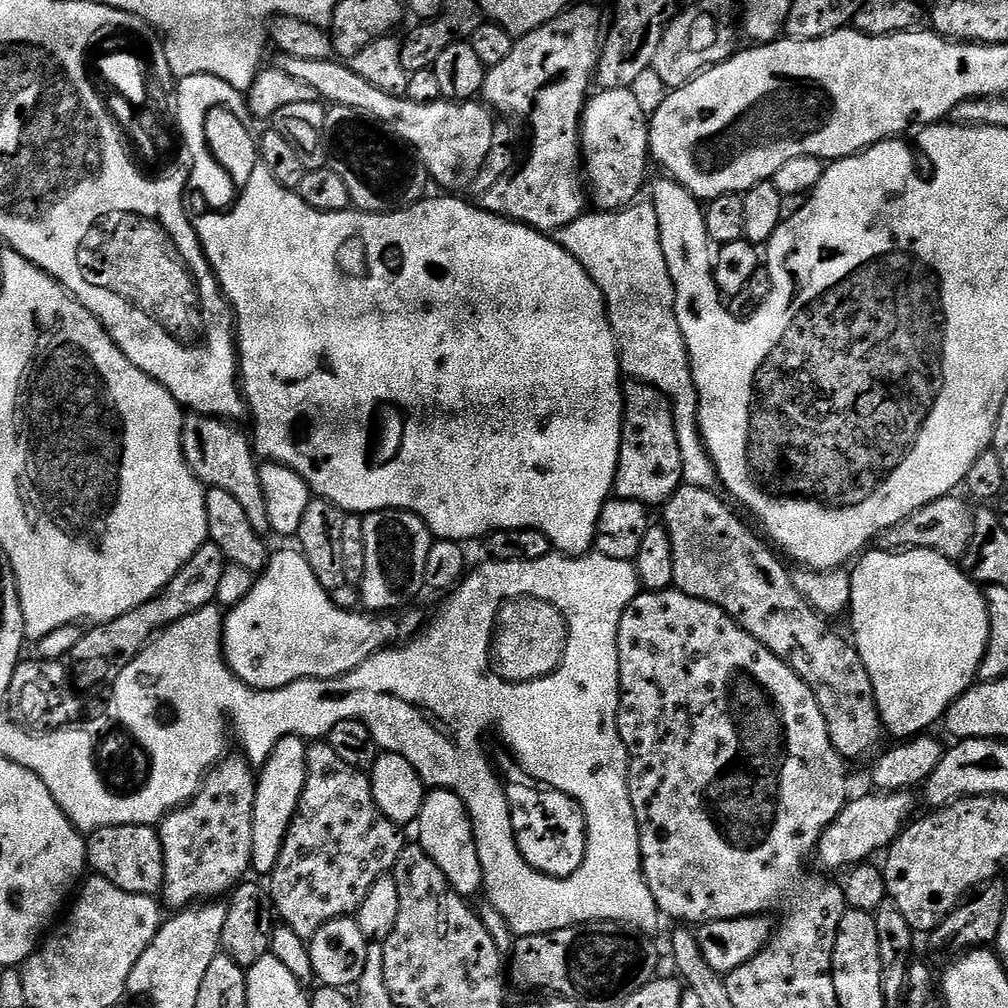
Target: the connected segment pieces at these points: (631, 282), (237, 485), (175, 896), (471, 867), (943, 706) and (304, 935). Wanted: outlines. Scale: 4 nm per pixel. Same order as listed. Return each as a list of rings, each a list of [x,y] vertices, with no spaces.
[[[644,202],[633,203],[631,206],[620,209],[619,212],[602,212],[599,210],[589,211],[587,214],[579,216],[574,222],[570,222],[566,226],[562,226],[554,233],[554,238],[562,247],[573,256],[582,267],[586,270],[586,274],[590,274],[590,278],[598,286],[598,290],[602,290],[604,301],[608,304],[608,317],[612,323],[612,329],[616,335],[616,345],[620,347],[620,371],[625,377],[641,380],[650,386],[657,388],[660,393],[665,396],[672,404],[672,413],[676,419],[676,429],[678,430],[678,446],[682,450],[682,474],[684,475],[684,483],[690,486],[698,486],[699,488],[715,489],[718,484],[716,467],[712,461],[712,455],[708,452],[708,447],[704,445],[704,435],[701,432],[700,420],[700,399],[696,393],[696,383],[692,377],[692,363],[688,357],[688,347],[682,338],[682,330],[678,326],[678,318],[676,317],[676,291],[672,285],[670,278],[670,270],[666,266],[666,258],[662,254],[662,242],[660,241],[660,227],[658,226],[658,214],[651,203]]]
[[[188,414],[184,417],[184,429],[180,435],[180,444],[184,447],[184,457],[186,462],[192,467],[192,473],[197,480],[205,486],[215,486],[222,490],[227,490],[238,498],[242,510],[246,510],[246,518],[250,518],[250,526],[261,534],[272,532],[270,526],[270,514],[266,511],[266,498],[262,494],[262,478],[260,477],[260,464],[254,451],[253,441],[240,428],[235,428],[235,423],[224,418],[214,416],[202,416],[199,414]]]
[[[225,755],[220,763],[204,777],[204,784],[197,790],[193,800],[189,800],[186,804],[181,804],[179,808],[175,808],[169,812],[158,825],[160,833],[160,841],[162,842],[162,854],[164,855],[164,890],[162,900],[165,905],[168,904],[172,910],[183,910],[193,907],[197,902],[208,902],[213,898],[220,898],[225,894],[231,893],[236,885],[245,879],[244,875],[249,875],[252,866],[252,839],[254,838],[254,794],[256,793],[257,773],[254,771],[253,765],[249,763],[243,755],[231,756]]]
[[[433,788],[424,797],[424,805],[420,811],[418,843],[434,862],[438,862],[438,870],[446,874],[446,882],[454,886],[460,896],[473,898],[480,896],[484,886],[482,862],[478,862],[478,846],[472,829],[472,819],[468,816],[466,806],[458,794],[447,792],[445,788]]]
[[[910,548],[907,550],[868,550],[855,561],[852,573],[852,628],[856,631],[854,647],[862,658],[866,670],[870,674],[870,682],[874,686],[874,698],[880,711],[880,722],[885,733],[896,738],[911,738],[927,733],[931,724],[939,725],[948,707],[960,697],[967,688],[977,683],[980,674],[980,663],[986,654],[986,646],[990,638],[990,614],[988,603],[984,600],[981,585],[977,584],[957,561],[950,560],[937,552],[935,548]]]
[[[326,742],[308,744],[306,754],[306,786],[298,802],[298,810],[290,822],[278,866],[274,866],[270,877],[270,904],[275,915],[282,919],[283,927],[294,930],[298,938],[311,941],[322,926],[331,920],[351,917],[366,902],[370,886],[378,878],[389,875],[395,869],[406,843],[401,825],[388,820],[378,810],[372,793],[372,782],[367,771],[342,762],[342,757]]]

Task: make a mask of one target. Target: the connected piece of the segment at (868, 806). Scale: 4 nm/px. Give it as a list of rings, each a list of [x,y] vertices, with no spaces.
[[[885,792],[876,796],[860,796],[849,799],[834,818],[831,826],[824,831],[814,853],[824,868],[844,868],[863,864],[876,851],[887,849],[888,845],[904,831],[913,819],[912,800],[908,792]]]

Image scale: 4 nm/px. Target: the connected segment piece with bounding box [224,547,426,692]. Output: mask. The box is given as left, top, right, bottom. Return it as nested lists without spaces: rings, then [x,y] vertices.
[[[292,548],[269,555],[268,565],[255,577],[250,594],[227,609],[224,617],[224,661],[228,669],[251,688],[261,692],[285,688],[295,680],[336,680],[362,666],[374,653],[413,639],[425,627],[426,616],[420,612],[392,610],[387,614],[369,614],[364,610],[342,610],[332,601],[332,594],[314,578],[314,570],[310,570],[304,553]]]

